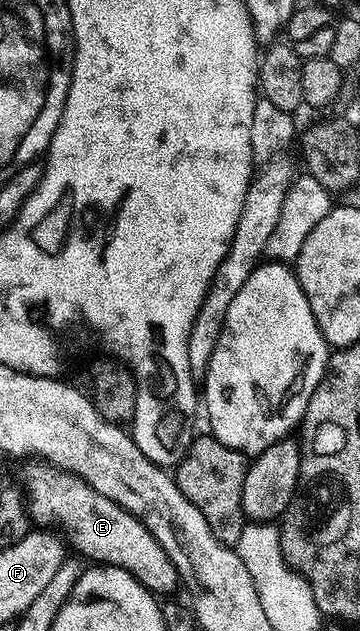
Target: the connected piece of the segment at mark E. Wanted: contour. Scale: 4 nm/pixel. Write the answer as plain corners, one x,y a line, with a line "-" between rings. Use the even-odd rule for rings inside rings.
33,462
37,463
31,463
24,469
24,484
22,483
25,488
27,513
32,524
43,529
58,529
57,527
60,527
63,530
63,533
61,532
62,538
69,544
72,552
73,550
80,551
85,558
91,559
87,561
95,565
125,569
142,587
146,587
156,596
163,597
166,591
171,591
175,586
177,588
180,586
181,580
173,561
169,561
165,549
158,541
156,532
154,530
151,532
152,528
148,524
143,523
128,508
117,505
112,499
97,493
97,489
90,487
83,479
78,479
77,476
69,474
68,471
59,470
50,462

